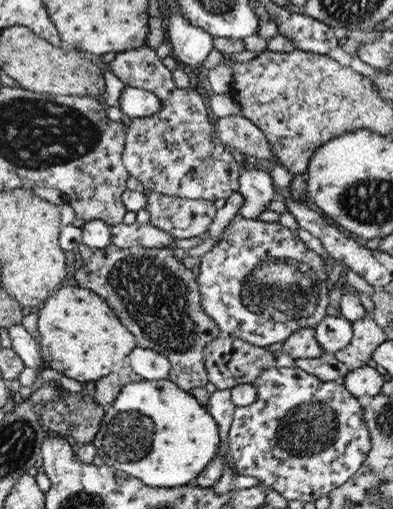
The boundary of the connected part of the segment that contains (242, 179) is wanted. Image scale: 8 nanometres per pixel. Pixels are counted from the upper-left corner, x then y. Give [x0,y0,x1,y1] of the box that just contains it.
[237,165,277,219]

